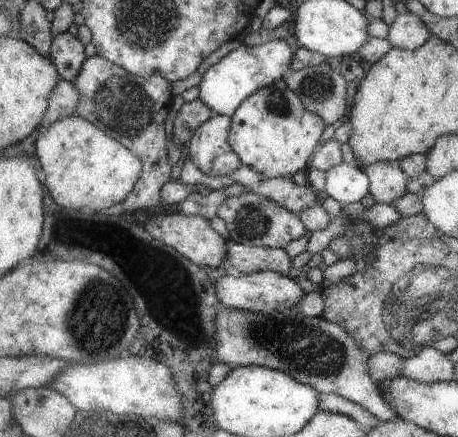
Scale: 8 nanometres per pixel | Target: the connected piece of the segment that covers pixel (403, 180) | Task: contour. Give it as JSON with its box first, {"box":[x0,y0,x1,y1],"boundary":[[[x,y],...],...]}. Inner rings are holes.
{"box":[357,161,409,205],"boundary":[[[377,161],[369,166],[357,166],[369,179],[368,193],[374,202],[388,205],[407,193],[409,177],[395,162]]]}

